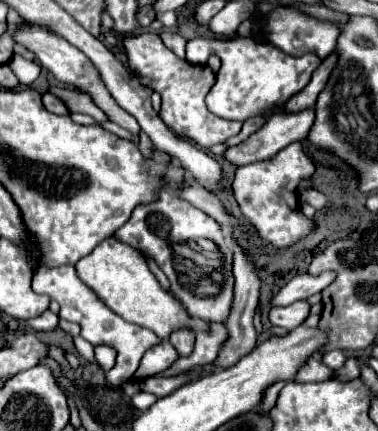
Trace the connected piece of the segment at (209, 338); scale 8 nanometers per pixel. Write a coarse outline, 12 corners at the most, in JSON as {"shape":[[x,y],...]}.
{"shape":[[210,324],[210,332],[196,334],[194,352],[176,360],[168,372],[174,376],[194,366],[214,362],[228,330]]}

